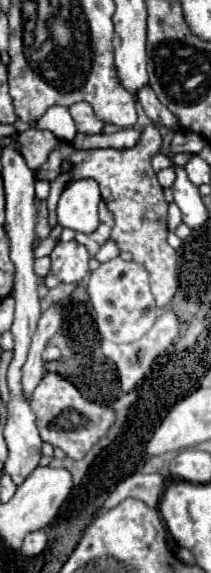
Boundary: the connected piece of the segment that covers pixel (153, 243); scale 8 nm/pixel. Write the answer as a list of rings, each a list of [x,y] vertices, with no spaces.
[[[148,125],[142,133],[142,139],[132,149],[92,149],[92,151],[80,151],[74,149],[70,143],[62,141],[50,155],[48,161],[36,171],[36,179],[52,183],[60,173],[64,161],[70,161],[72,167],[72,181],[78,179],[94,179],[100,187],[102,201],[106,203],[106,209],[114,215],[114,227],[110,237],[116,241],[120,251],[132,253],[134,261],[144,265],[150,273],[150,287],[156,297],[158,307],[166,307],[176,289],[178,289],[178,255],[166,241],[166,211],[168,203],[164,199],[162,187],[156,179],[156,173],[152,171],[150,159],[160,151],[162,137],[154,125]]]

